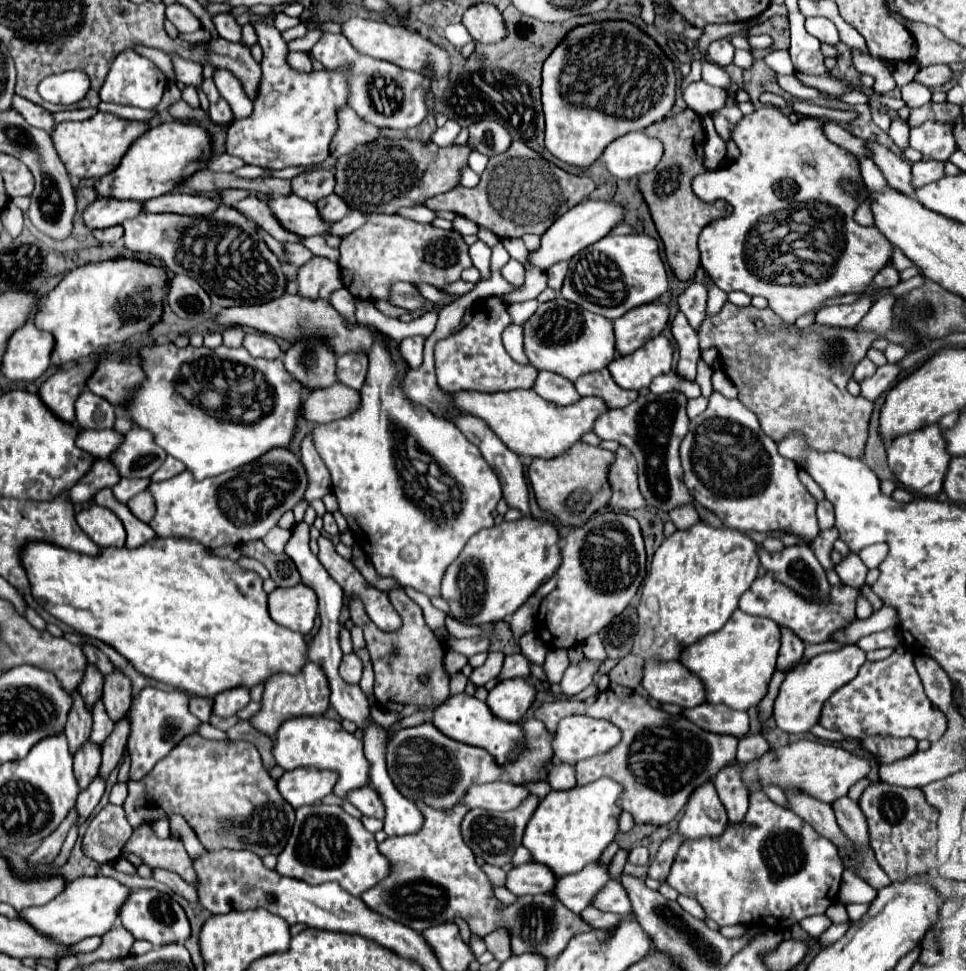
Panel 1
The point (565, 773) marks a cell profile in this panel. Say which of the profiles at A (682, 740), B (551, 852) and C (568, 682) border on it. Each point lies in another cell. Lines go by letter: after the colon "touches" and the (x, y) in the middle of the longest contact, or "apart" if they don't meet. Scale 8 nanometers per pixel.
A: touches (575, 775)
B: touches (565, 788)
C: apart

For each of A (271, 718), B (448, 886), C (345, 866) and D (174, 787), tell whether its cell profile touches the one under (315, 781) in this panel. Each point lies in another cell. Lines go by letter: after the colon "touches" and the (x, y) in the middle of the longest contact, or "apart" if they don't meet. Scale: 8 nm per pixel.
A: apart
B: apart
C: touches (308, 804)
D: touches (282, 797)

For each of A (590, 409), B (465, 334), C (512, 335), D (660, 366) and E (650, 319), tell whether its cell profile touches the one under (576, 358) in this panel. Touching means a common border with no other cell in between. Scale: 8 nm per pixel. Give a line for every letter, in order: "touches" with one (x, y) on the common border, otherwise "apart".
A: apart
B: touches (533, 367)
C: touches (523, 345)
D: touches (612, 360)
E: touches (614, 339)

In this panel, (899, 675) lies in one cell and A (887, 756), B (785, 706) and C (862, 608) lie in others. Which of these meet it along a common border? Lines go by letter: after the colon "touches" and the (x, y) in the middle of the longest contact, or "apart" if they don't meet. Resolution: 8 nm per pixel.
A: touches (888, 735)
B: touches (836, 689)
C: apart

